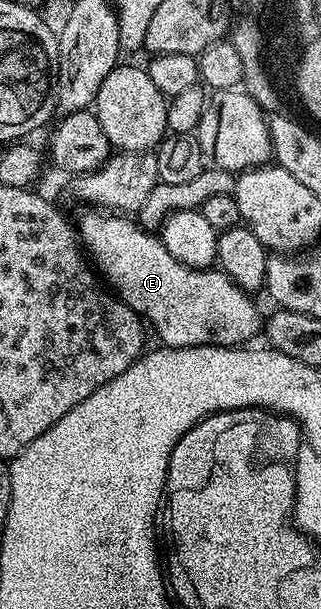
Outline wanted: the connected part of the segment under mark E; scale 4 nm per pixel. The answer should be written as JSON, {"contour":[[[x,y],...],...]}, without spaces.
{"contour":[[[93,211],[77,221],[77,237],[97,270],[98,276],[109,286],[119,300],[125,302],[134,313],[139,314],[148,326],[155,328],[162,344],[168,349],[184,349],[194,345],[221,345],[243,347],[255,336],[260,336],[265,325],[264,314],[259,314],[255,301],[248,290],[243,289],[229,274],[218,267],[190,269],[177,263],[169,251],[165,251],[162,241],[154,232],[148,231],[127,215],[108,215],[103,211]]]}

